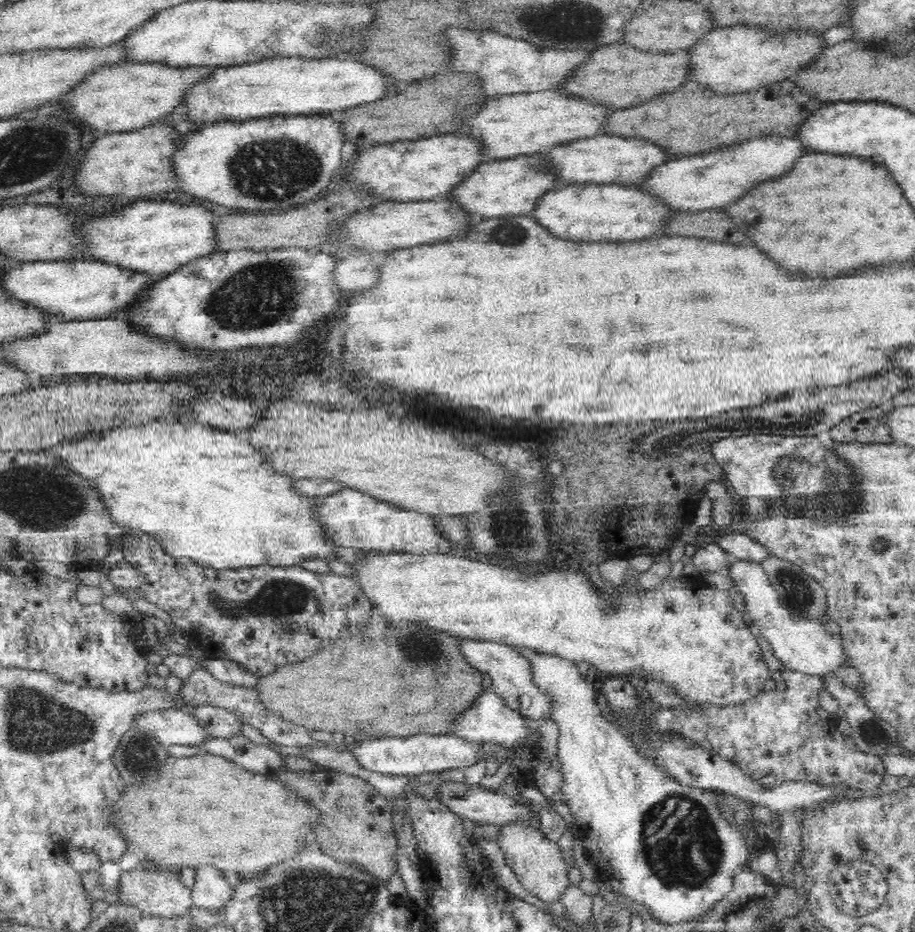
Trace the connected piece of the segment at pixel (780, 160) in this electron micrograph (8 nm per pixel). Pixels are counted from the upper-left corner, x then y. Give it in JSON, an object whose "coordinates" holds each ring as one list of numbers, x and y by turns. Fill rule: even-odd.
{"coordinates":[[762,135,698,155,680,156,656,168,639,186,650,188,660,199,682,212,722,209,760,184,778,180,780,176,792,172,799,160,810,154,802,142,798,137]]}

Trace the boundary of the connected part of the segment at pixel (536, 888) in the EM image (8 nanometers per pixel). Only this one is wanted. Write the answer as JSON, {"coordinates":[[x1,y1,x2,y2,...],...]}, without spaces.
{"coordinates":[[525,822,502,826,498,840,504,850,506,861,516,871,520,882,528,891,544,902,561,900,562,894,570,886,569,865,566,864,562,850,555,841,546,838,544,832,536,825]]}

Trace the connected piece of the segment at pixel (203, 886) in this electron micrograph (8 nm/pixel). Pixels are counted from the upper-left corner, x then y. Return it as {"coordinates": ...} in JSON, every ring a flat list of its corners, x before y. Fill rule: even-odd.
{"coordinates":[[202,866,202,868,195,868,195,882,191,888,193,905,207,908,212,911,220,910,220,908,227,902,230,902,232,894,234,894,234,887,232,887,232,883,228,880,228,878,232,878,232,876,234,876,234,872,232,872,231,875,230,872,222,872,222,870,220,870,220,868,216,868,216,866]]}

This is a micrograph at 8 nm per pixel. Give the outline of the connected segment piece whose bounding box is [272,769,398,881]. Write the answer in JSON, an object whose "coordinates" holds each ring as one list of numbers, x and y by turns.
{"coordinates":[[332,769,315,772,280,771,273,772,272,775,296,791,299,797,308,799,312,806,322,809,322,826,316,824,314,836,322,845,322,850,327,850,322,851,324,854,346,863,356,863,362,870,384,881,398,875,397,836,391,831,392,802,381,797,376,787,358,776,348,776]]}

